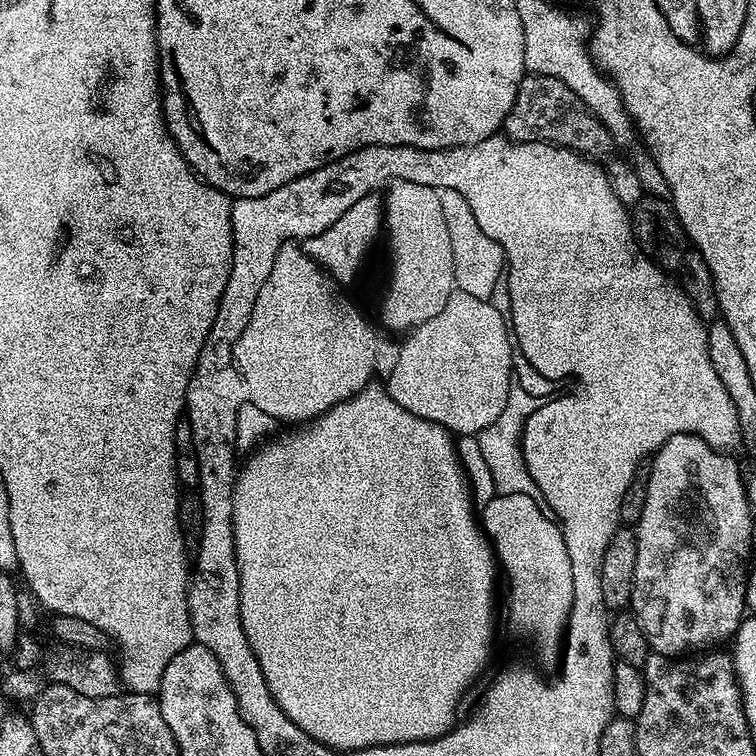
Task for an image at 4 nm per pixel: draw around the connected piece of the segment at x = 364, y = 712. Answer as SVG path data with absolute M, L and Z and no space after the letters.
M370 382L358 395L343 400L330 411L297 427L295 429L297 432L288 432L281 440L272 440L269 444L261 443L245 459L249 459L245 464L243 461L232 485L234 554L240 583L240 621L242 630L246 632L246 642L250 642L250 650L254 650L254 658L258 658L258 666L262 666L262 678L266 678L266 686L270 690L274 702L278 702L278 706L286 714L286 718L290 718L290 722L294 722L294 726L298 726L306 734L310 734L310 738L314 738L320 744L325 744L328 748L337 748L342 754L354 754L363 748L376 748L378 744L384 744L384 740L416 740L416 736L436 736L436 732L440 732L440 728L445 728L445 726L452 728L457 719L457 717L455 718L456 703L459 702L460 695L462 695L462 700L465 693L469 691L470 685L477 679L475 676L481 675L485 671L480 664L482 652L477 643L473 642L472 632L482 634L488 629L488 552L482 550L479 534L474 534L474 530L470 530L467 526L461 526L462 521L468 517L466 506L474 498L474 492L468 489L470 481L466 475L465 465L461 461L459 452L448 448L448 440L442 438L440 431L433 430L432 424L419 422L420 414L394 399L393 395L387 392L384 382L376 383Z

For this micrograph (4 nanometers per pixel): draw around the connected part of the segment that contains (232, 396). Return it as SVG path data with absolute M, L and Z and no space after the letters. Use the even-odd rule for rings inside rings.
M218 306L218 314L214 314L214 326L210 326L210 334L198 354L196 369L188 383L188 393L184 396L186 405L186 423L194 434L194 450L200 448L237 448L234 426L237 425L238 393L243 389L242 378L233 364L232 350L246 330L246 322L250 322L249 308L224 308Z

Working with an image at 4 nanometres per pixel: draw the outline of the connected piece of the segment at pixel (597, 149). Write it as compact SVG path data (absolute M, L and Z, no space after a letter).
M525 75L524 81L518 86L514 106L504 120L502 132L509 140L556 144L559 148L571 148L588 158L601 158L614 148L612 135L584 105L582 98L578 98L578 94L574 94L566 82L549 76Z

